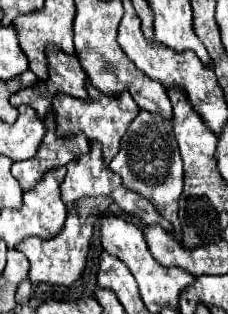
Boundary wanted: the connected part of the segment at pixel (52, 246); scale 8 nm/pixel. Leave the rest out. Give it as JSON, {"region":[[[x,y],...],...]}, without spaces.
{"region":[[[84,198],[76,212],[68,212],[64,230],[50,238],[28,238],[16,246],[28,260],[30,260],[30,282],[32,284],[50,284],[50,286],[66,286],[72,288],[82,280],[82,272],[86,268],[86,258],[90,250],[90,238],[92,238],[92,216],[96,216],[102,210],[108,210],[110,200],[108,198]]]}

